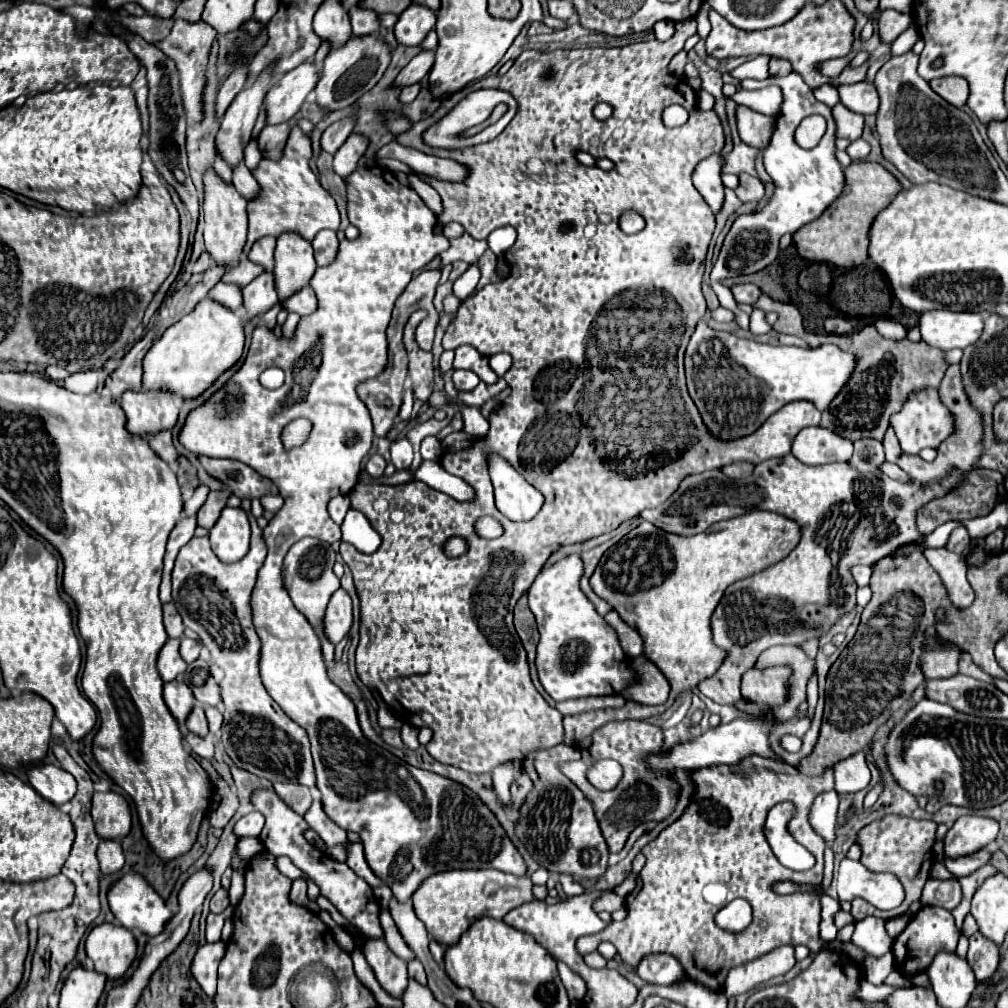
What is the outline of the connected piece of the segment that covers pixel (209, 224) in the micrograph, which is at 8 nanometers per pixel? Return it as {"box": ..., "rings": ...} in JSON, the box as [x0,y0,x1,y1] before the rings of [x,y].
{"box":[203,168,247,266],"rings":[[[213,168],[205,170],[203,184],[205,184],[205,202],[203,202],[205,248],[217,264],[229,266],[231,262],[239,260],[241,250],[245,246],[245,238],[247,238],[247,200],[243,198],[243,194],[239,194],[239,190],[233,186],[233,182],[223,180]]]}

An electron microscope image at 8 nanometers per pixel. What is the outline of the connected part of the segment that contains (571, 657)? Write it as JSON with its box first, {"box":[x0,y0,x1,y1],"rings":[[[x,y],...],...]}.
{"box":[529,554,635,700],"rings":[[[577,554],[559,560],[557,564],[543,568],[529,588],[529,608],[537,618],[539,626],[539,644],[537,644],[537,672],[545,692],[555,700],[583,698],[583,696],[603,696],[603,694],[619,694],[625,686],[629,686],[635,674],[629,670],[629,662],[615,638],[615,632],[603,622],[603,618],[595,612],[591,602],[579,590],[579,578],[583,574],[583,562]]]}

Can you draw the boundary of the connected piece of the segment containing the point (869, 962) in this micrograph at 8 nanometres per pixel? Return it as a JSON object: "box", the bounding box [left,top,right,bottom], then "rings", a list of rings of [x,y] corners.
{"box":[863,952,895,984],"rings":[[[891,952],[881,956],[881,958],[867,956],[863,962],[863,978],[871,984],[881,984],[893,968],[895,968],[895,958]]]}

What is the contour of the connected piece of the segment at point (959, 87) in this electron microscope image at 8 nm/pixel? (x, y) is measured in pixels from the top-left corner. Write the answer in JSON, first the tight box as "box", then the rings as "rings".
{"box":[929,76,969,108],"rings":[[[945,76],[945,78],[935,78],[929,82],[929,86],[949,104],[953,104],[955,108],[961,108],[967,100],[969,88],[967,88],[967,80],[959,78],[959,76]]]}

